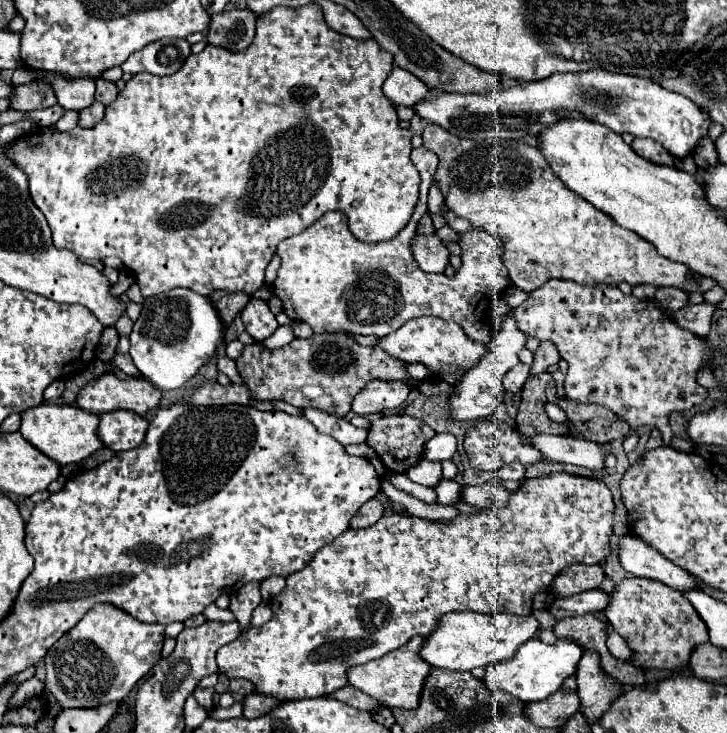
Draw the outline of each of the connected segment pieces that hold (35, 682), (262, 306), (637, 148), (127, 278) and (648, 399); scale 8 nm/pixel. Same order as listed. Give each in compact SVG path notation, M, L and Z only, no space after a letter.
M34 676L26 682L22 682L18 688L16 688L16 696L12 696L12 700L8 702L8 710L14 710L14 708L20 708L24 706L28 700L32 700L34 696L40 696L44 690L44 684Z
M250 298L250 302L246 304L246 308L240 312L240 318L244 322L246 332L256 340L262 342L268 336L272 336L278 328L276 316L272 314L272 310L268 308L266 300L260 298Z
M634 138L632 142L632 148L636 154L640 154L642 158L650 160L650 162L656 162L656 164L666 164L666 166L672 166L674 164L674 156L662 148L662 144L654 142L654 140L648 140L648 138Z
M122 272L118 284L112 286L112 296L120 296L120 294L124 294L132 284L134 284L134 278L132 278L128 272Z
M548 280L544 286L532 290L528 300L514 310L518 328L538 340L552 340L568 362L566 372L566 398L582 404L600 404L620 416L630 430L652 426L662 432L663 446L674 437L668 417L670 412L686 412L702 404L708 390L696 384L696 372L702 364L710 362L710 348L706 340L676 326L676 322L662 312L654 302L624 296L616 286L582 286L572 280Z

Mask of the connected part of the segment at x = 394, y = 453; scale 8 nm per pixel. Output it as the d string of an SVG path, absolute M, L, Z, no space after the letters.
M382 416L372 422L368 432L368 444L376 450L378 458L386 464L390 472L406 472L410 466L418 464L424 456L424 444L434 436L434 430L426 426L422 420L412 416Z

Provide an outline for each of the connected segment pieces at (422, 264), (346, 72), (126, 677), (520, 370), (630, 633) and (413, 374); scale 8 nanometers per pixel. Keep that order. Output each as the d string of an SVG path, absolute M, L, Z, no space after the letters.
M416 234L412 240L412 254L418 262L418 268L424 272L444 272L448 264L448 250L436 234Z
M310 3L297 9L272 8L272 12L266 12L258 18L256 38L246 50L232 52L228 48L208 44L200 54L190 54L184 66L172 76L136 74L126 82L126 88L118 94L118 98L106 106L102 122L98 122L94 128L84 130L76 126L70 132L42 128L40 132L24 134L12 146L10 156L28 174L30 196L50 224L54 246L74 252L80 260L104 260L108 256L118 256L124 262L124 268L136 274L136 282L144 298L176 286L190 288L202 296L208 296L212 290L254 294L264 284L264 270L276 252L278 242L304 232L304 228L330 210L346 212L352 234L364 242L394 238L410 220L410 214L418 202L420 176L410 162L412 132L404 132L398 126L396 110L382 94L382 84L392 70L392 54L382 50L374 38L356 40L334 32L326 26L317 4Z
M96 604L96 608L88 610L88 614L84 616L84 620L80 620L80 624L76 624L76 628L72 628L72 632L68 632L68 636L62 636L48 650L48 656L44 656L44 662L46 662L46 688L48 688L48 692L54 694L54 698L58 700L58 704L62 708L96 708L96 706L110 704L110 702L120 702L120 700L124 700L128 696L128 692L136 686L136 682L140 678L144 678L154 668L154 664L162 658L162 644L164 644L164 626L160 626L160 624L146 624L140 622L140 620L132 620L132 616L128 616L126 612L120 612L120 608L112 608L112 604Z
M516 364L504 376L504 390L508 394L518 394L522 390L522 384L524 384L524 380L528 376L530 376L530 366L528 364Z
M622 580L612 592L612 602L606 610L606 618L628 642L634 652L632 664L640 668L676 670L678 666L688 664L692 648L708 642L708 628L692 608L690 600L656 580Z
M406 362L404 364L404 370L406 370L406 374L410 376L410 378L414 378L414 380L418 380L418 382L422 382L422 380L426 380L432 372L428 372L428 368L424 368L424 364L420 364L420 362Z

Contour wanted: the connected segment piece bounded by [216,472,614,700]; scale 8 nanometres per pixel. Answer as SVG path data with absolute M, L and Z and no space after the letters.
M550 474L542 478L528 478L524 484L518 486L516 492L510 492L510 500L504 508L484 508L474 514L458 514L454 520L426 520L418 516L406 516L406 514L392 514L382 516L374 526L364 530L348 528L344 534L340 534L332 544L320 548L312 562L286 578L286 588L270 600L272 606L272 620L260 628L250 626L244 630L234 642L222 646L216 654L218 670L226 674L228 678L246 678L256 684L256 690L262 694L272 694L278 700L300 700L300 698L318 698L336 692L338 688L348 684L348 668L368 664L372 660L378 660L380 656L386 656L388 652L400 648L404 642L408 642L412 636L430 636L444 614L458 612L458 610L472 610L472 612L510 612L518 616L528 616L532 612L532 602L542 590L550 590L554 584L554 578L560 576L568 566L572 564L602 564L612 554L610 538L614 534L614 498L608 486L600 478L584 478L574 474Z

